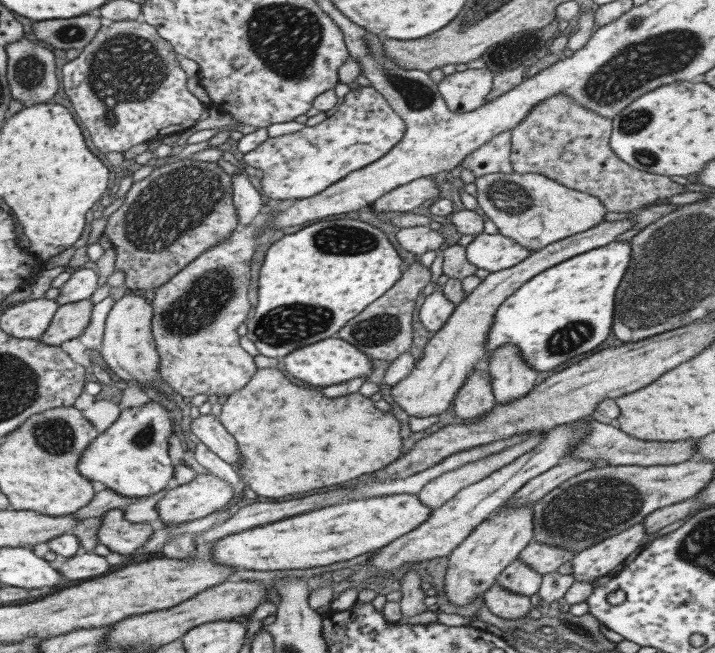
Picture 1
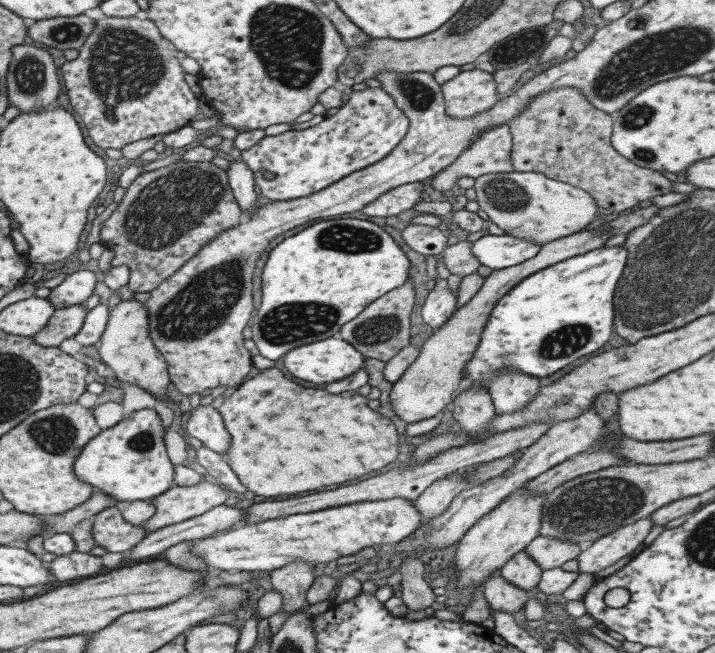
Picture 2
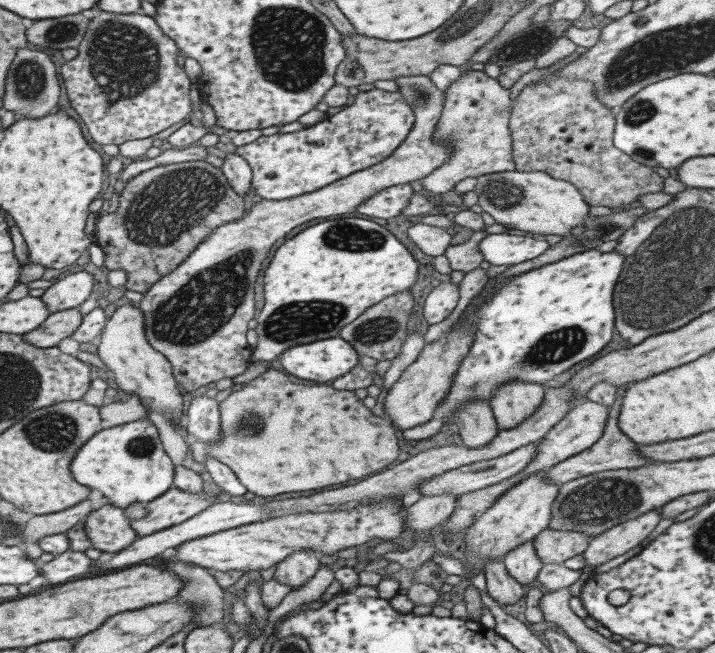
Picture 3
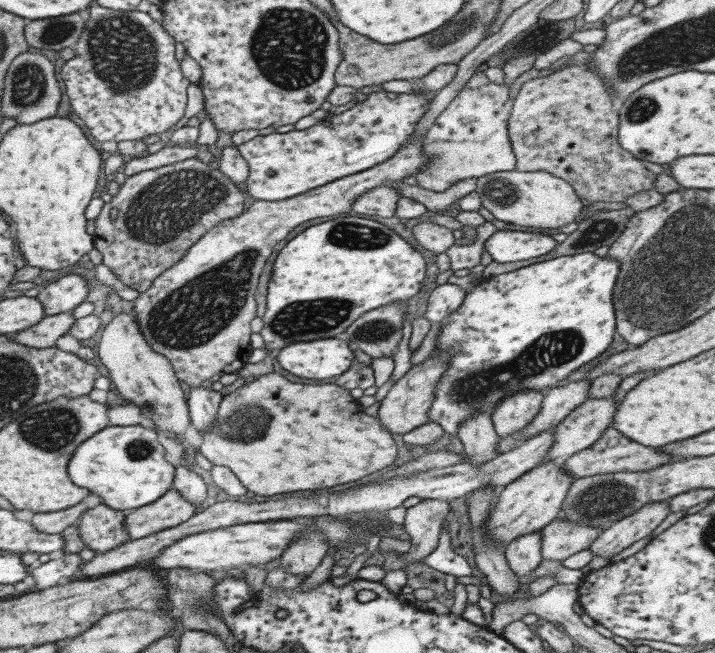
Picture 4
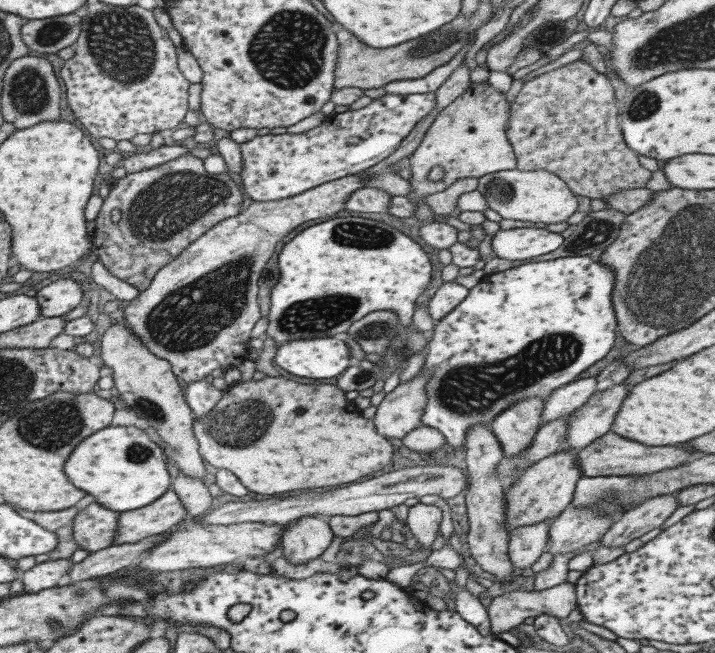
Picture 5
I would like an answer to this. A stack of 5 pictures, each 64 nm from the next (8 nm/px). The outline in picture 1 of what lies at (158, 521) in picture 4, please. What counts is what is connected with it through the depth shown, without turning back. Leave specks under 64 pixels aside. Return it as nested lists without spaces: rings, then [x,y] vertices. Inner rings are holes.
[[[211,472],[195,474],[193,480],[190,480],[188,484],[177,485],[170,489],[156,504],[159,523],[164,526],[165,524],[178,524],[201,518],[215,510],[226,508],[235,500],[235,497],[231,484],[217,478],[215,474],[211,474]]]

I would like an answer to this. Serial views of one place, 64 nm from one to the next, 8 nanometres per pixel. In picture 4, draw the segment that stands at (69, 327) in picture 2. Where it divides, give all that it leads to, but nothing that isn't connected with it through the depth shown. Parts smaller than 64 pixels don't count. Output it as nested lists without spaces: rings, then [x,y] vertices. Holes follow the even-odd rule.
[[[71,311],[63,312],[54,316],[44,316],[36,324],[15,332],[14,334],[7,334],[11,342],[15,344],[23,344],[33,348],[49,348],[53,347],[55,340],[61,336],[65,336],[67,330],[74,322]]]

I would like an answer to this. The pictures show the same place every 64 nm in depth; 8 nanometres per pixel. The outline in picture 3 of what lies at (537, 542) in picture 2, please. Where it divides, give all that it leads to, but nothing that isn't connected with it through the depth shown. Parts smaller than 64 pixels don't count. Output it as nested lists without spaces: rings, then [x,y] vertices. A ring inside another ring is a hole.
[[[545,527],[533,538],[535,555],[542,564],[562,564],[567,558],[582,554],[590,542],[591,535],[577,532],[563,532]]]

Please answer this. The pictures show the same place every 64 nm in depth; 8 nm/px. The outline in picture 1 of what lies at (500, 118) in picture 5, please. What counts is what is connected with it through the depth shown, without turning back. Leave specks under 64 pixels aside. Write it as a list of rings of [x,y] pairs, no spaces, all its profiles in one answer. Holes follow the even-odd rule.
[[[458,68],[453,74],[438,82],[445,106],[453,112],[463,113],[485,104],[485,97],[492,88],[491,71],[487,68]],[[505,130],[479,145],[459,166],[467,168],[475,178],[491,173],[509,174],[512,172],[510,150],[510,132]]]

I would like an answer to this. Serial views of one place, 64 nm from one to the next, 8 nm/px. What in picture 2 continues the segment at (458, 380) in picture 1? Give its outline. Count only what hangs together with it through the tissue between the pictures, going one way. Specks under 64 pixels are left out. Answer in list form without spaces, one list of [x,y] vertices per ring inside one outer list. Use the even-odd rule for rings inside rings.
[[[603,228],[571,233],[557,240],[541,244],[539,252],[536,252],[533,258],[507,268],[494,270],[486,276],[481,288],[477,290],[471,300],[463,307],[455,310],[439,330],[427,338],[415,361],[409,364],[403,375],[391,385],[388,399],[395,416],[407,425],[442,414],[448,409],[453,396],[461,388],[463,368],[467,360],[471,359],[477,343],[479,343],[487,316],[491,308],[494,308],[496,301],[504,296],[517,282],[523,280],[523,277],[527,277],[529,274],[539,271],[539,269],[547,268],[551,264],[577,256],[579,253],[589,252],[591,249],[603,246],[609,238],[609,233],[611,232],[607,232]]]

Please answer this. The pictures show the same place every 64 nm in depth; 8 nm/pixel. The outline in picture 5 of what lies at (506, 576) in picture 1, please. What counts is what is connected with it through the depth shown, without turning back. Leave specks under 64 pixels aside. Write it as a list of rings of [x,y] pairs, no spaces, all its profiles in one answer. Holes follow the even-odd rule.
[[[549,519],[529,525],[519,525],[508,533],[507,556],[512,567],[529,568],[543,552],[547,542]]]

